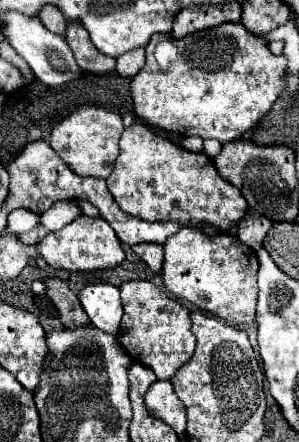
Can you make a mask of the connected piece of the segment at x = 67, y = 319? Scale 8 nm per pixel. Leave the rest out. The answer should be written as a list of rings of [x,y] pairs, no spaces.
[[[52,278],[46,280],[46,296],[56,304],[60,312],[60,320],[66,328],[76,328],[76,326],[88,326],[90,320],[86,320],[86,312],[78,300],[78,294],[68,288],[66,282]]]

